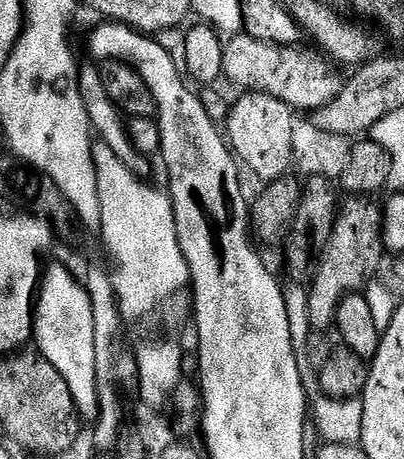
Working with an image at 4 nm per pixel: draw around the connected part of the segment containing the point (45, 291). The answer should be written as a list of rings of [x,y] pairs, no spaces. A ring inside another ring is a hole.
[[[68,266],[44,268],[35,295],[33,313],[33,339],[36,350],[67,381],[78,416],[89,421],[97,418],[97,389],[95,371],[95,313],[91,309],[89,293],[73,277]]]

